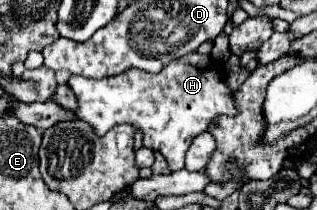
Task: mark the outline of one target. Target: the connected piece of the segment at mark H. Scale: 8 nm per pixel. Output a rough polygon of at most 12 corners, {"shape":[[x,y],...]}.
{"shape":[[212,56],[150,74],[70,78],[76,118],[144,132],[170,170],[218,114],[236,114]]}

